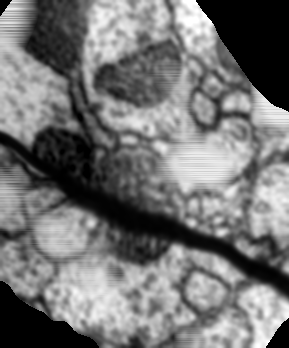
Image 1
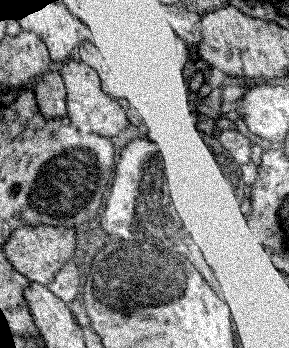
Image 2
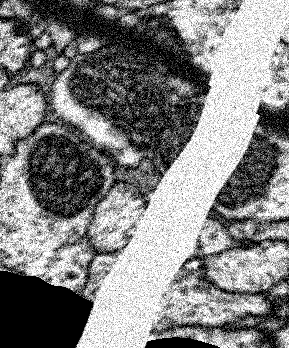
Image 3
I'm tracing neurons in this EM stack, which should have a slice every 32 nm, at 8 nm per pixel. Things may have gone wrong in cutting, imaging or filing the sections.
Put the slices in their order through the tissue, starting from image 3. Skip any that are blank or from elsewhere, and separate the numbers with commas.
3, 1, 2

